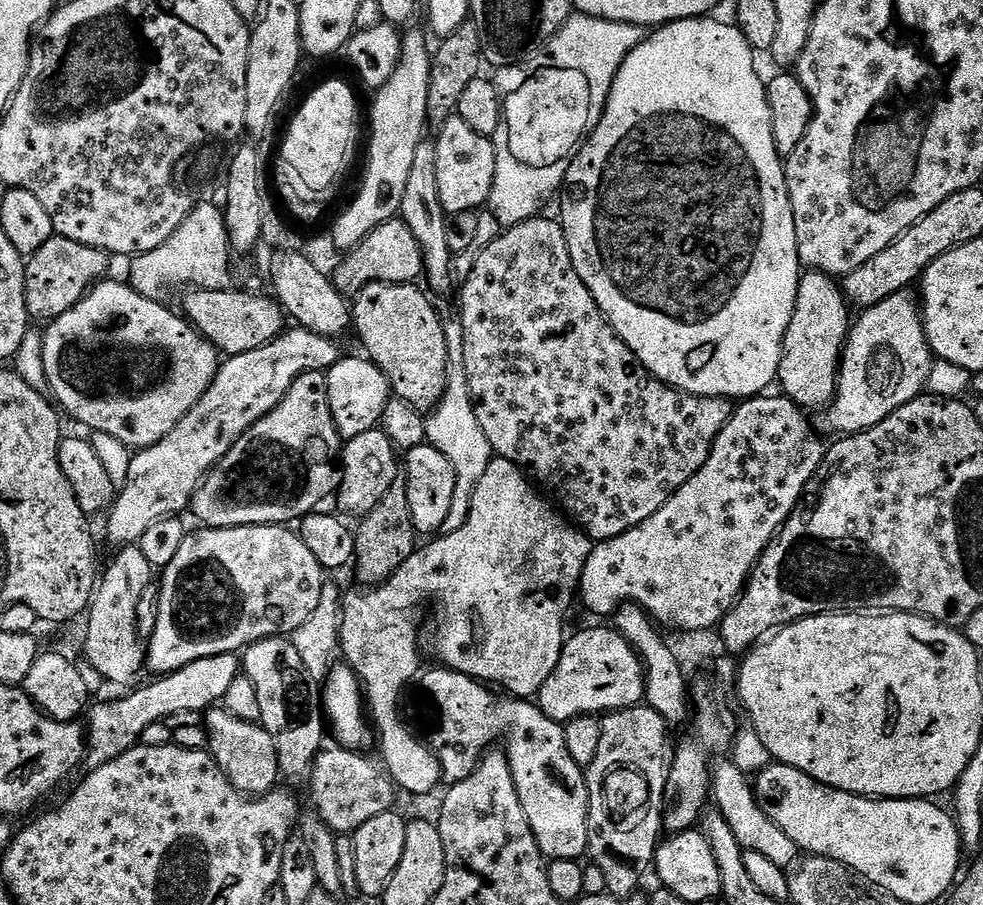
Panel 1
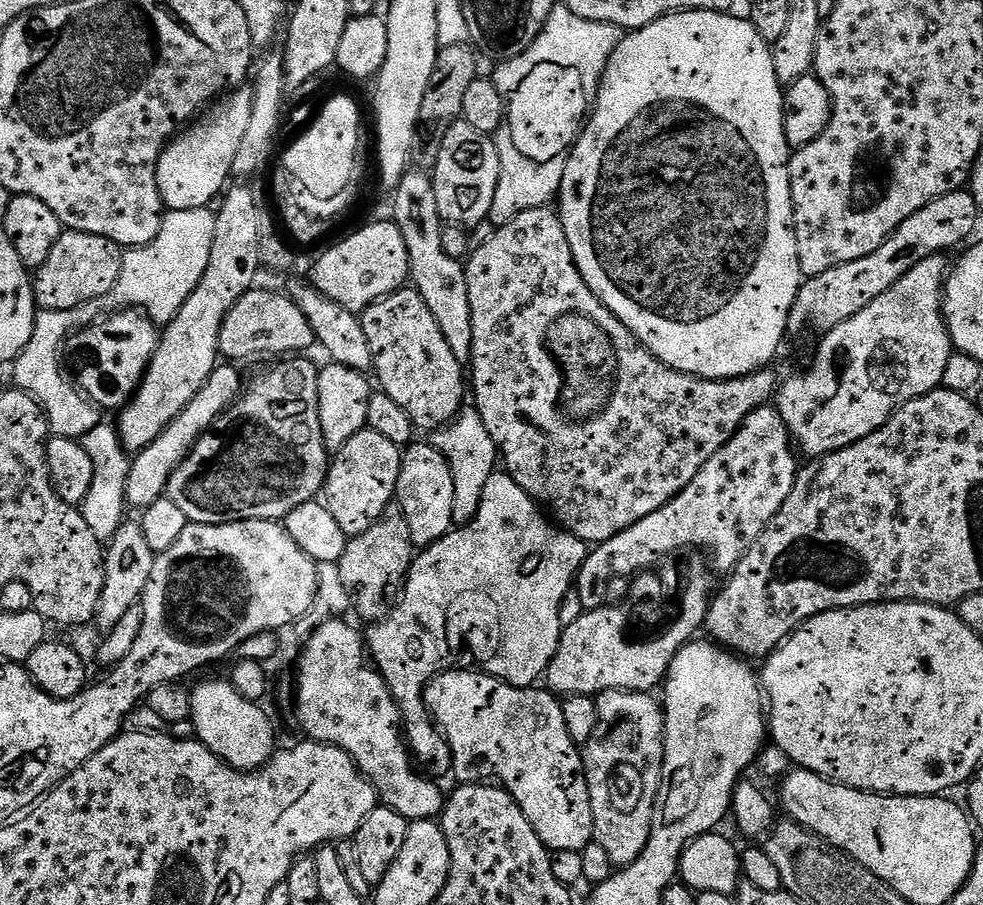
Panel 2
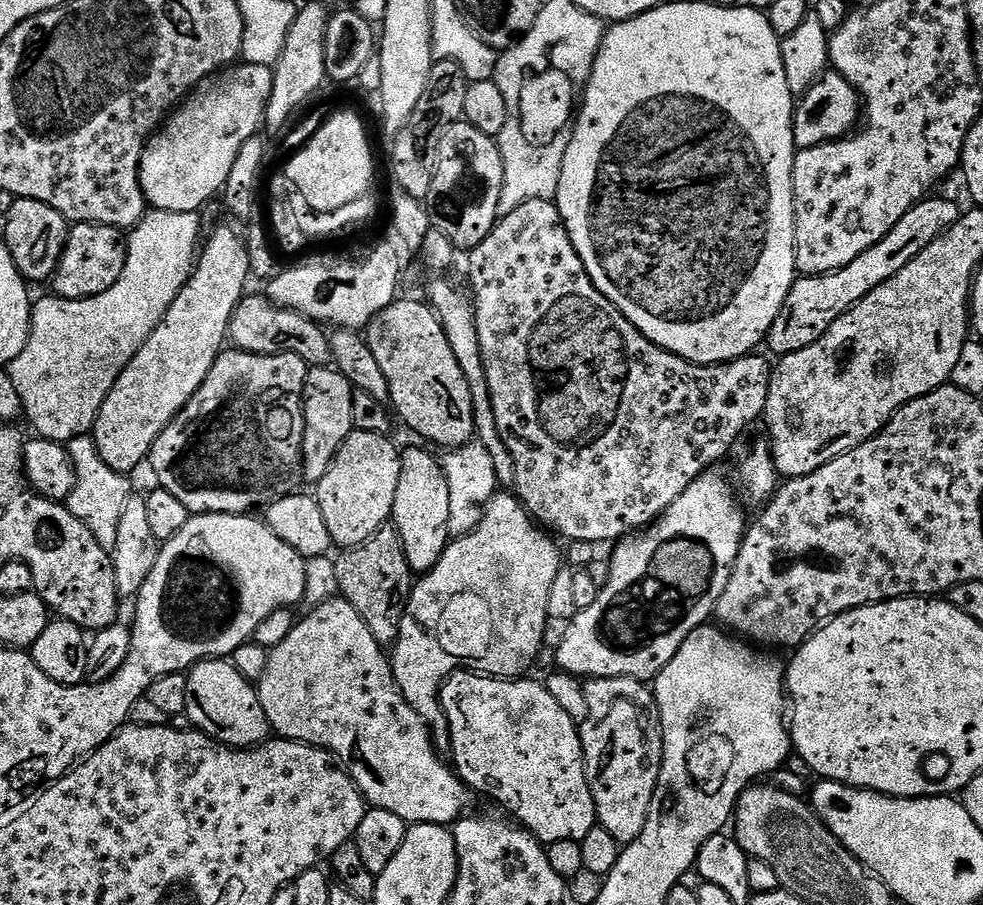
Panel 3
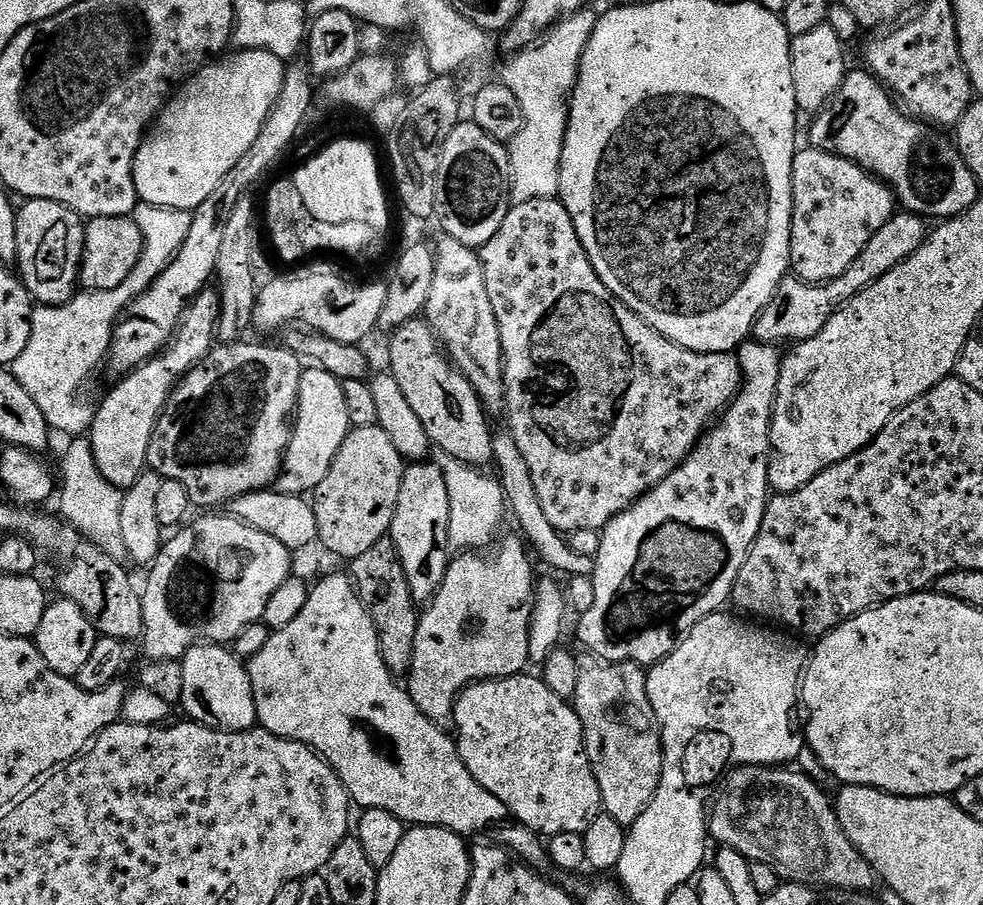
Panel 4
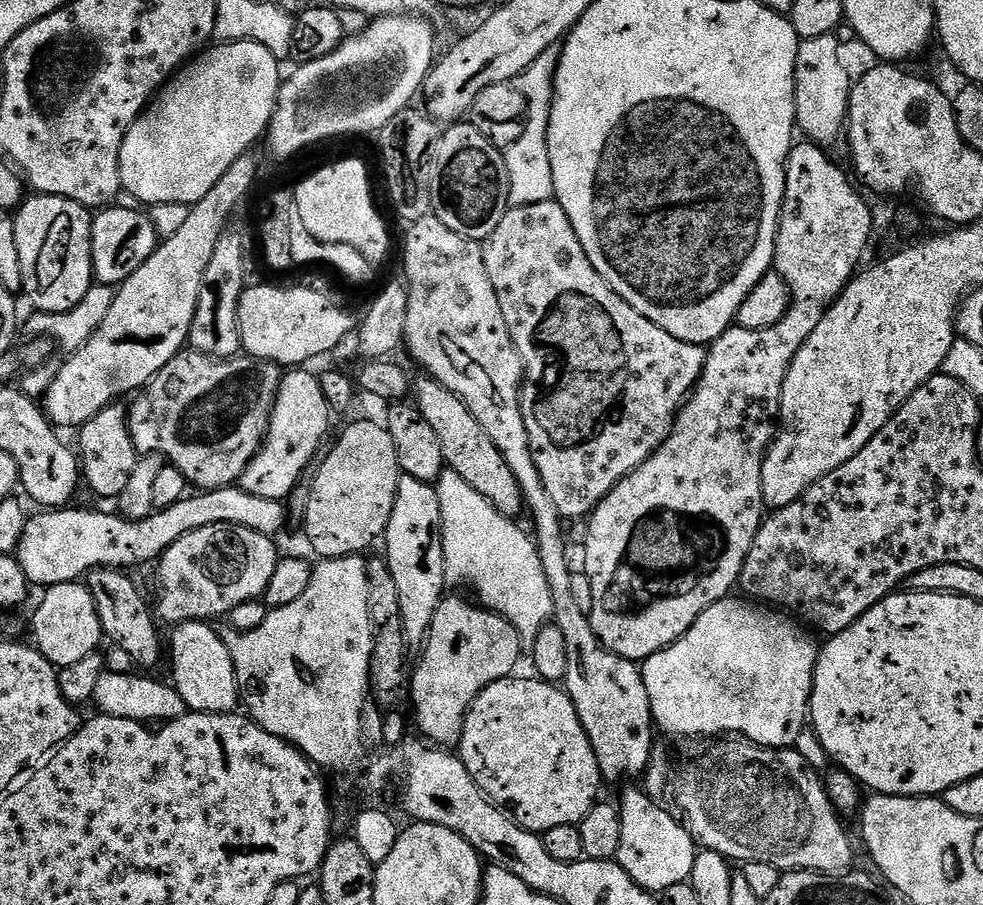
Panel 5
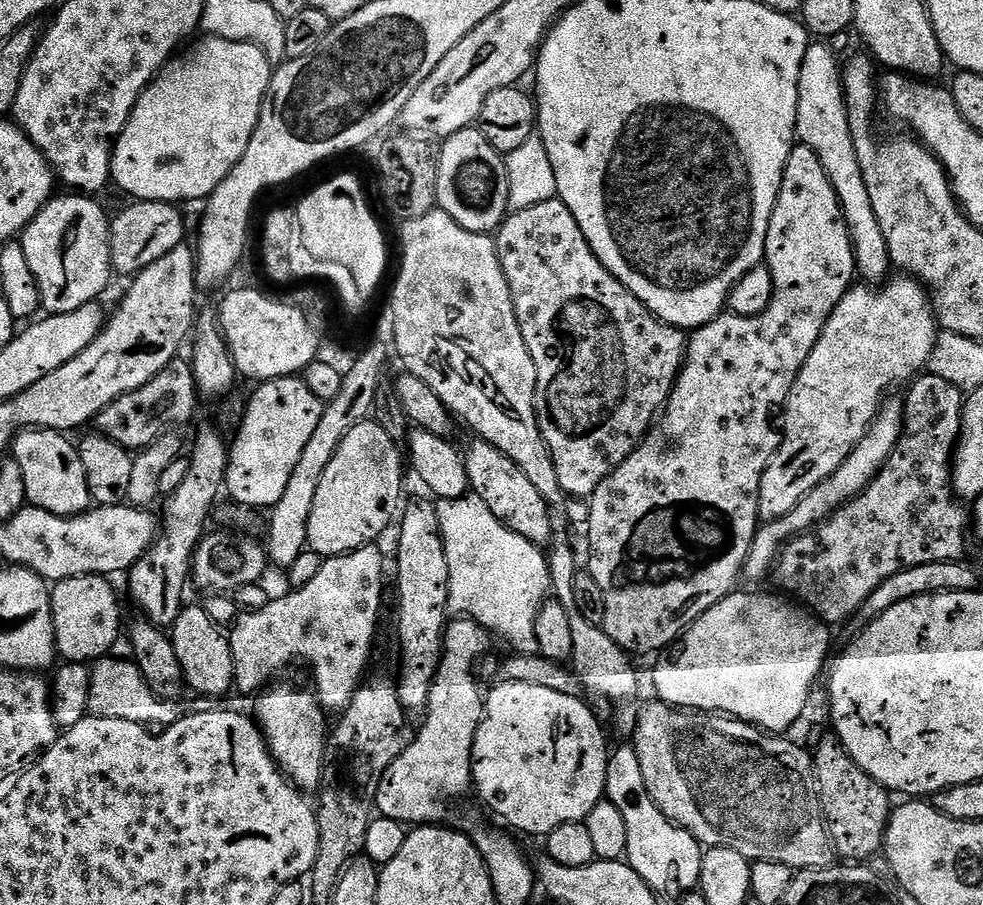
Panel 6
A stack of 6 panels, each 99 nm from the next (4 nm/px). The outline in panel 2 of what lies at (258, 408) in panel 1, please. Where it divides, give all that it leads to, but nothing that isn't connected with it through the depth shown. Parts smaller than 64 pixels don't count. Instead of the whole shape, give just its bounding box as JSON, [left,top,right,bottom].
[125,366,242,509]

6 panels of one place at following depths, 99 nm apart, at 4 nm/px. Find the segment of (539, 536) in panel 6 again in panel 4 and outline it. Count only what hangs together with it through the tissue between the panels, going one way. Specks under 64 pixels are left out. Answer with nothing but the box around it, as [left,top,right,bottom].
[387,319,494,466]

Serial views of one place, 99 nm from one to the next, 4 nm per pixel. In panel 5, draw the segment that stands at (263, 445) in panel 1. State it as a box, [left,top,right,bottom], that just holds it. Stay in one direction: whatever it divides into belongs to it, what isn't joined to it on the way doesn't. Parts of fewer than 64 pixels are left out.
[127,350,282,492]

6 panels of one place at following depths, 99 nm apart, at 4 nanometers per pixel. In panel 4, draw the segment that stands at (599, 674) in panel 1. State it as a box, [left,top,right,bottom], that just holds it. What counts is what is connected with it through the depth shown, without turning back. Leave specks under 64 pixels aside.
[576,342,782,666]

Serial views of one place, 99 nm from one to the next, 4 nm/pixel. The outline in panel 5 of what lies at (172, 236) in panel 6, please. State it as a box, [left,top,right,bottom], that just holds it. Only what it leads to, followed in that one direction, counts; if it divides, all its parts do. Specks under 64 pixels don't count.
[92,206,158,286]

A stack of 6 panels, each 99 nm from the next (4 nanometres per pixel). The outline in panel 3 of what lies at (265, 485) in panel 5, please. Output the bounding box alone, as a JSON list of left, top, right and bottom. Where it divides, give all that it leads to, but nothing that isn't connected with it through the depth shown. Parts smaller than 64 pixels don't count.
[304,366,354,482]

